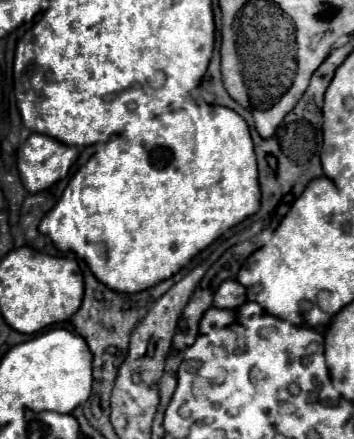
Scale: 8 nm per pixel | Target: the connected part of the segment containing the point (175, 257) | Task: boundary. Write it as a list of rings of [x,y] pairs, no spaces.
[[[194,105],[190,109],[172,109],[162,115],[154,115],[142,121],[134,121],[124,127],[124,131],[116,137],[112,137],[98,153],[94,153],[84,167],[78,169],[78,173],[70,179],[62,199],[56,203],[56,207],[42,219],[40,231],[52,239],[56,249],[60,251],[74,251],[80,259],[86,261],[88,269],[96,275],[98,281],[108,285],[114,291],[122,293],[138,293],[146,291],[148,287],[154,287],[172,275],[176,275],[180,269],[184,269],[200,251],[204,251],[208,245],[212,245],[218,237],[222,237],[228,229],[244,221],[246,217],[254,215],[260,209],[260,185],[258,185],[258,165],[254,149],[250,153],[250,131],[246,121],[232,109],[220,107],[220,105]]]

